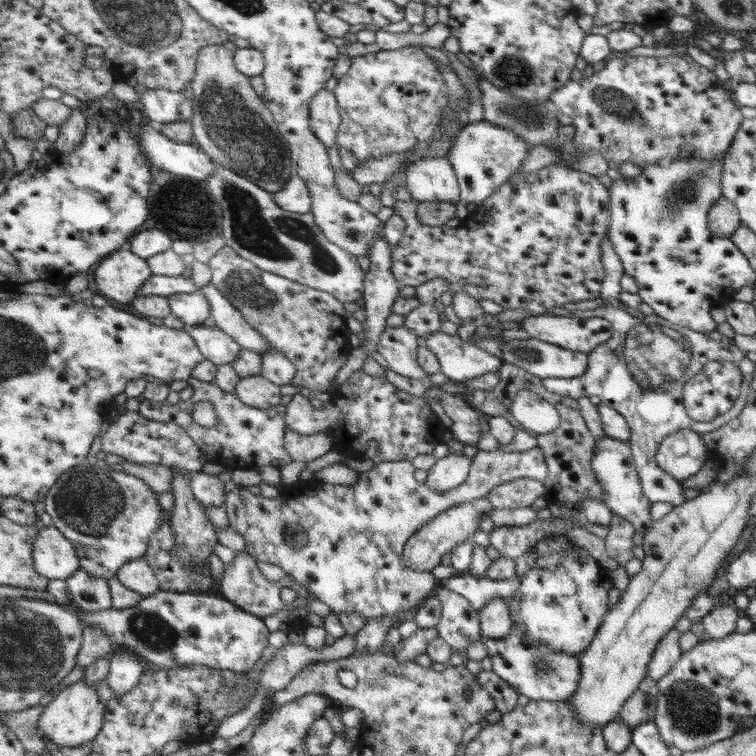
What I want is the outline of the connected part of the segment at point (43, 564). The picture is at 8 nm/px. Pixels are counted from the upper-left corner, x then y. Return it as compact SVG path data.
M56 526L43 527L35 542L36 570L51 580L66 580L82 569L74 542Z

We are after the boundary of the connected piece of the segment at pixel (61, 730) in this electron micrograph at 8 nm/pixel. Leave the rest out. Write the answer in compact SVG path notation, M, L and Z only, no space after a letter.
M81 680L57 693L56 697L44 708L38 724L45 738L53 740L60 746L76 748L88 745L100 737L106 717L107 705L103 703L98 685L88 684L85 680Z

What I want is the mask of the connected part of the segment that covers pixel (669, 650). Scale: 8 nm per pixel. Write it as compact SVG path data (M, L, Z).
M672 629L663 636L648 663L646 677L658 682L678 662L683 653L678 641L681 634L677 629Z

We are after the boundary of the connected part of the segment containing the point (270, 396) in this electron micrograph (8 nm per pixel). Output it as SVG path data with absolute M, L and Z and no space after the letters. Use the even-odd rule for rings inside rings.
M263 374L248 378L242 377L237 386L237 394L245 403L260 407L262 410L282 404L282 388Z

